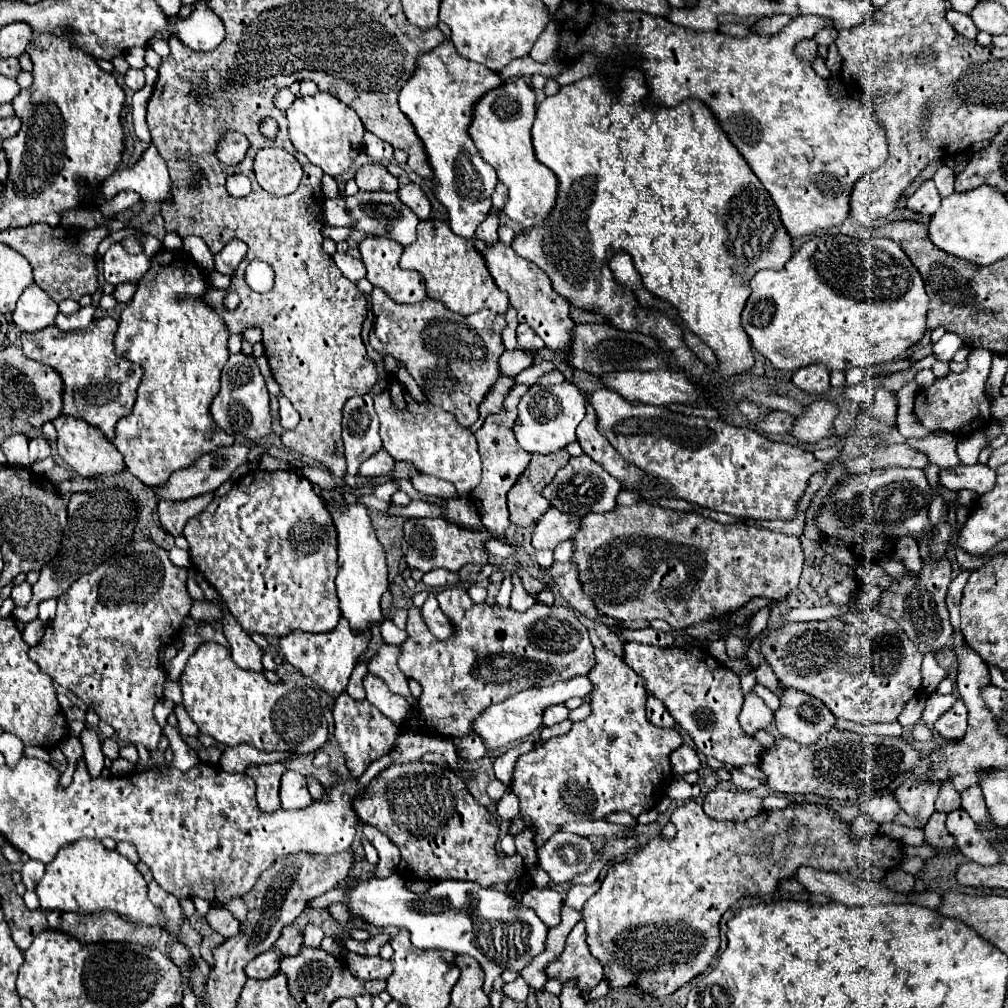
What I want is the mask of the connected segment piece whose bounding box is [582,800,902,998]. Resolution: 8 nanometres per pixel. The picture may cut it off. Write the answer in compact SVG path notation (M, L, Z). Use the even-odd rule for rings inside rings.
M688 800L672 812L670 820L678 828L674 840L654 838L642 846L636 856L614 864L600 890L584 904L582 916L588 932L588 946L592 956L602 958L604 976L612 988L638 984L644 992L658 998L670 996L710 966L720 946L718 922L722 914L744 896L774 892L778 882L782 878L792 878L800 866L864 876L870 866L892 870L902 862L902 846L898 842L878 834L854 842L848 836L848 824L842 824L826 808L810 804L792 804L784 810L764 810L748 822L720 822L704 814L700 804Z

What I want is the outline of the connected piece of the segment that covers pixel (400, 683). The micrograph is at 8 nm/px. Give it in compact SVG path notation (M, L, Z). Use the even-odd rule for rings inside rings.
M384 644L376 656L370 658L368 662L368 672L382 678L388 688L396 694L402 694L410 700L410 706L416 708L418 701L414 700L410 696L410 690L408 690L408 678L400 672L398 668L398 658L400 658L400 646L390 646L390 644Z

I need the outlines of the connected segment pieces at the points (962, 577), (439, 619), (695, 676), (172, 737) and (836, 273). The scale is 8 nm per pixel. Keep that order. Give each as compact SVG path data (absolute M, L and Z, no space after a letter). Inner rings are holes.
M960 570L958 576L950 582L950 588L948 588L946 606L948 606L950 622L952 622L954 628L960 626L960 598L962 598L962 588L966 586L968 578L970 578L970 572L968 572L968 570Z
M430 592L428 600L424 602L424 606L422 606L422 616L424 616L426 626L430 628L430 632L432 632L438 640L444 640L444 638L448 638L448 636L452 634L452 624L450 624L450 620L444 616L444 612L440 610L434 592Z
M626 642L624 662L646 680L646 692L664 702L676 724L692 736L702 754L732 766L760 764L764 746L754 736L748 736L738 724L738 714L744 702L740 678L710 656L708 650L694 644L658 648Z
M167 724L162 728L162 734L170 740L170 748L174 752L172 762L168 762L170 768L178 768L178 770L190 770L192 766L196 766L200 762L198 750L190 748L184 740L182 740L177 727Z
M820 234L808 240L782 270L760 270L750 282L752 294L742 312L742 326L752 346L778 370L798 370L820 362L830 370L872 366L898 360L926 332L928 294L904 250L888 238L850 238Z

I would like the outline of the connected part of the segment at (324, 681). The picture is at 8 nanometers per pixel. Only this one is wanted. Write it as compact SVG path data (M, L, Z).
M342 618L340 624L336 626L336 630L332 630L328 634L292 632L292 634L282 636L280 652L284 654L284 658L290 666L300 670L306 678L314 680L328 696L338 698L338 694L342 694L346 690L350 674L352 674L354 666L358 664L358 658L366 652L368 642L370 642L370 634L360 634L360 638L356 638L356 634L352 634L352 630L348 630L348 622L344 622L344 618Z

